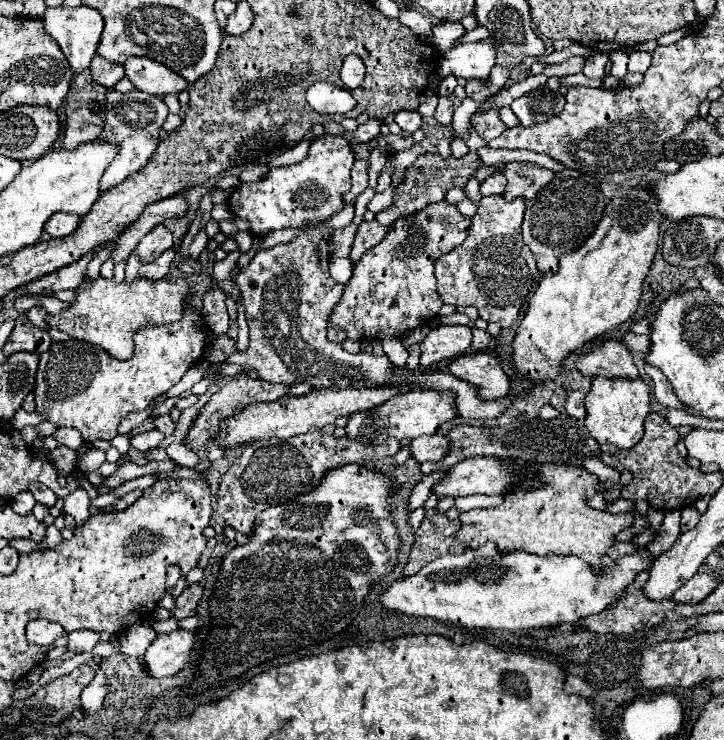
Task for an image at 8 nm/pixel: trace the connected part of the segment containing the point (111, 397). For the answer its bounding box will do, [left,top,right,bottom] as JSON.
[36,302,208,442]

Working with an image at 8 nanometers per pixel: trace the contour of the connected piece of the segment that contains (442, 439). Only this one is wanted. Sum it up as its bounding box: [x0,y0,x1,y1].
[410,434,450,462]

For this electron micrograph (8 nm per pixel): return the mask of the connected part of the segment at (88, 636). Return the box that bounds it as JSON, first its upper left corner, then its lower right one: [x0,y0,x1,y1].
[68,630,100,652]

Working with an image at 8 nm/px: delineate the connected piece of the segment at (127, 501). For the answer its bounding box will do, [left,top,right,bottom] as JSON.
[116,490,142,510]

